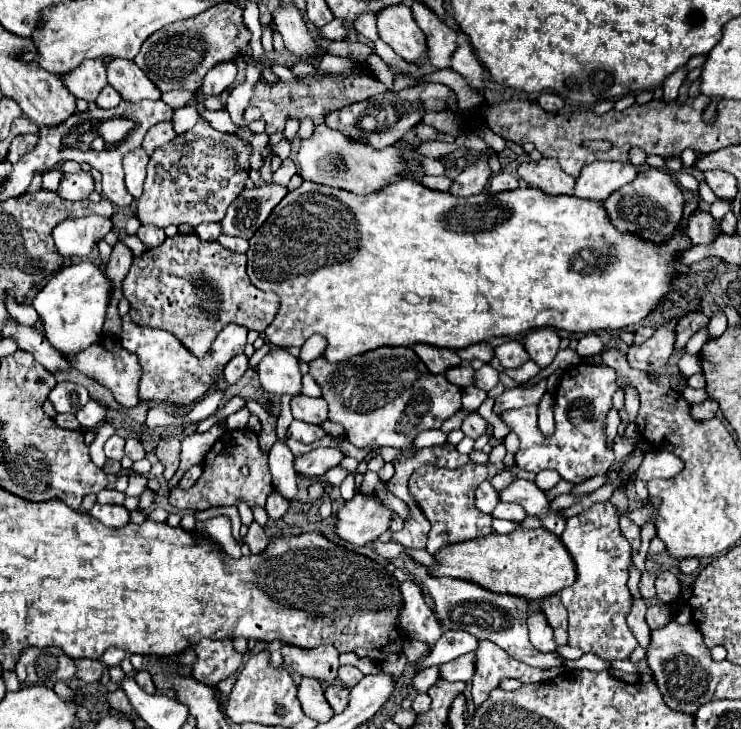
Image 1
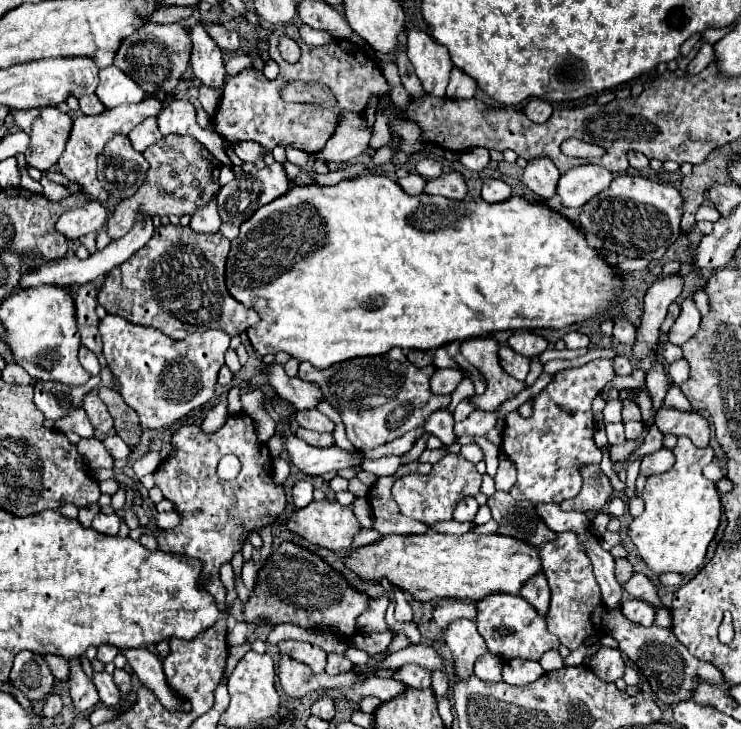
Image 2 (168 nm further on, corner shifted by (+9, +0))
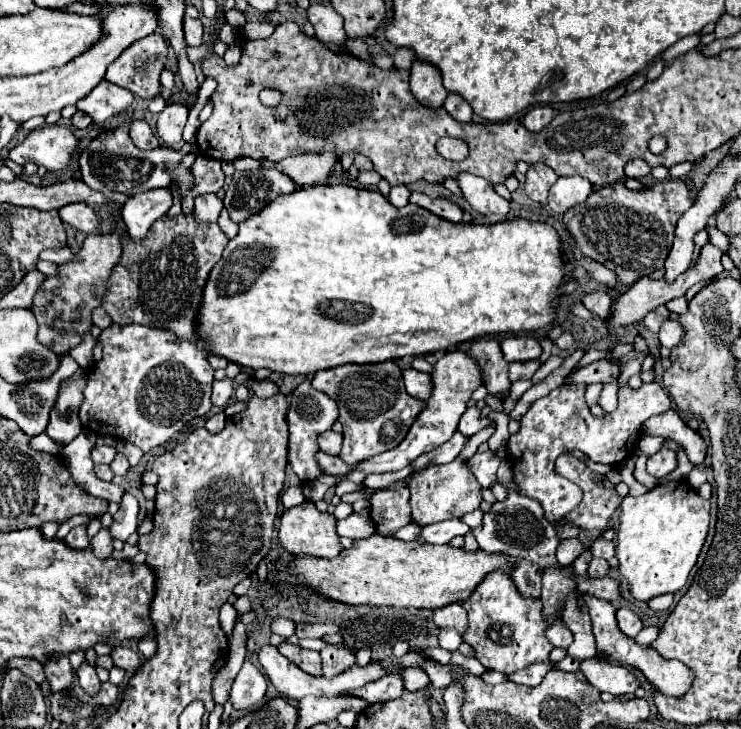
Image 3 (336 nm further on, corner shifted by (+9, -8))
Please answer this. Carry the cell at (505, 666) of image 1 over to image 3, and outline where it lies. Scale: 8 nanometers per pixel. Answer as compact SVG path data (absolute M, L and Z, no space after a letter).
M451 602L433 612L433 622L439 628L457 628L463 634L463 630L467 630L467 612L461 602Z

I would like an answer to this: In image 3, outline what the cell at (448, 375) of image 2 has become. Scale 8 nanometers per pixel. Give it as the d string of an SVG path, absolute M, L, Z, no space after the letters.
M403 370L403 382L407 394L419 400L427 400L431 396L431 376L419 370Z

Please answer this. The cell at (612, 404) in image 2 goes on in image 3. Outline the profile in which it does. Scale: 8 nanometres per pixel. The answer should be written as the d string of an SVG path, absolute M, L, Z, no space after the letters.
M603 384L603 390L601 390L597 404L605 412L613 412L617 408L617 384Z

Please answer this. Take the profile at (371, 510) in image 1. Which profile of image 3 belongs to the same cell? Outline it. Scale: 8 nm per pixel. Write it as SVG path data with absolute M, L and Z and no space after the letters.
M309 500L281 514L279 542L291 554L307 554L315 558L335 558L343 550L343 546L339 544L339 536L335 532L335 518L327 512L319 512L315 504Z

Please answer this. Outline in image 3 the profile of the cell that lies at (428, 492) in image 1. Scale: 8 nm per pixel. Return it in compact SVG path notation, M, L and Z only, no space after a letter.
M455 458L443 466L423 468L407 478L407 488L411 492L411 516L419 526L443 522L449 518L461 518L467 512L473 512L483 502L481 484L467 468L467 462Z

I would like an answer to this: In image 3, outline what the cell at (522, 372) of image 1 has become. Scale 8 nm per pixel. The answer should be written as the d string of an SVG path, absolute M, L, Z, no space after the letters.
M683 480L655 486L639 498L625 496L621 502L615 556L619 558L619 572L627 580L631 596L647 602L649 598L681 590L697 562L707 530L709 502Z

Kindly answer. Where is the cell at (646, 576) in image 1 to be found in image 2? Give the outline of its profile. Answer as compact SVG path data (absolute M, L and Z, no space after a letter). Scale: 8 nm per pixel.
M627 558L615 560L615 574L617 574L617 580L619 580L621 584L627 582L627 578L631 578L631 572L633 572L633 566L629 564Z

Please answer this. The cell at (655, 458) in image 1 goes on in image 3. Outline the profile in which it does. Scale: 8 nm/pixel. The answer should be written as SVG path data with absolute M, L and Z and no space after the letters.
M661 448L657 454L649 456L647 460L647 474L651 474L653 478L667 476L675 468L677 468L677 454L667 448Z

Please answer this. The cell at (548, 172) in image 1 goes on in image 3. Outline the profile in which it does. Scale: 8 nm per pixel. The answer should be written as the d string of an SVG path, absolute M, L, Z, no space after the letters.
M543 162L531 164L529 172L527 172L527 182L525 182L527 196L539 204L547 204L547 192L555 184L557 178L559 176Z

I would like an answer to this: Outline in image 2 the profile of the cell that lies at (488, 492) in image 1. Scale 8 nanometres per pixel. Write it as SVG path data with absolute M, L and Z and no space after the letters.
M463 498L463 502L459 502L459 506L457 506L453 518L459 520L459 522L473 520L475 514L477 514L477 510L479 510L479 504L477 504L475 498Z

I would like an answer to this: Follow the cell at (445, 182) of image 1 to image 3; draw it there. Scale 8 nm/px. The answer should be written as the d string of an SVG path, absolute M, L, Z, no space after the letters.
M395 186L395 188L391 188L387 200L389 200L395 208L401 208L401 206L407 206L407 204L409 204L409 194L411 194L411 192L407 190L407 186Z

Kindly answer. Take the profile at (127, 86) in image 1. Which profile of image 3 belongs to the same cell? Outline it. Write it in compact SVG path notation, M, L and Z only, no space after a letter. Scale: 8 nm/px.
M101 80L85 98L81 98L75 106L93 118L95 124L103 124L107 118L125 112L133 102L133 94L115 86L107 80Z

